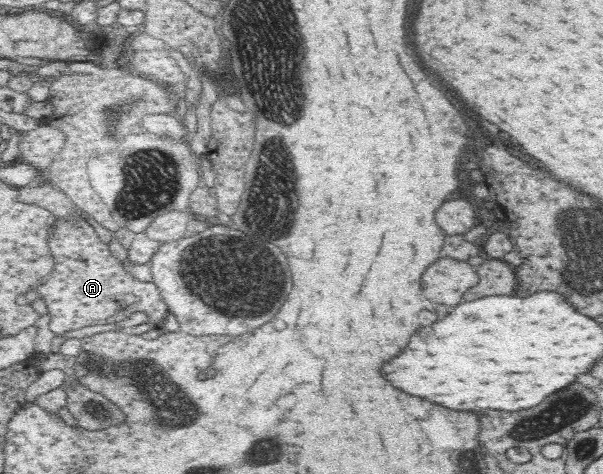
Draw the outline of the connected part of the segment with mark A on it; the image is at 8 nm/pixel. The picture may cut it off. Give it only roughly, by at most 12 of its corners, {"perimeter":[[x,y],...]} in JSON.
{"perimeter":[[79,215],[54,217],[53,272],[37,282],[55,334],[171,318],[126,270],[160,242],[135,233],[121,262]]}

